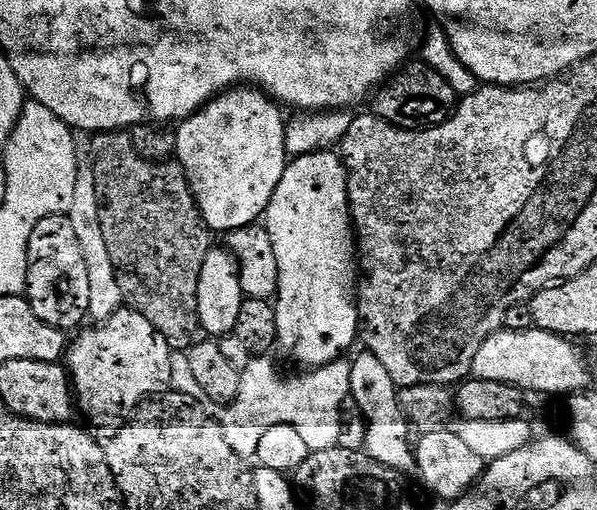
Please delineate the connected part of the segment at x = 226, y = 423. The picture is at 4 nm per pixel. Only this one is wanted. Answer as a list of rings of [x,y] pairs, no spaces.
[[[179,351],[171,358],[173,375],[171,389],[184,393],[211,412],[217,424],[223,428],[225,439],[229,439],[229,447],[242,457],[251,459],[256,456],[258,444],[265,431],[277,424],[289,424],[301,433],[311,450],[333,449],[339,444],[341,423],[339,418],[343,404],[351,397],[351,361],[340,359],[328,365],[312,368],[304,377],[282,377],[271,365],[252,363],[243,371],[243,382],[239,388],[239,396],[234,401],[223,404],[211,401],[204,390],[195,389],[197,381],[191,381],[193,367],[189,365],[186,352]]]

